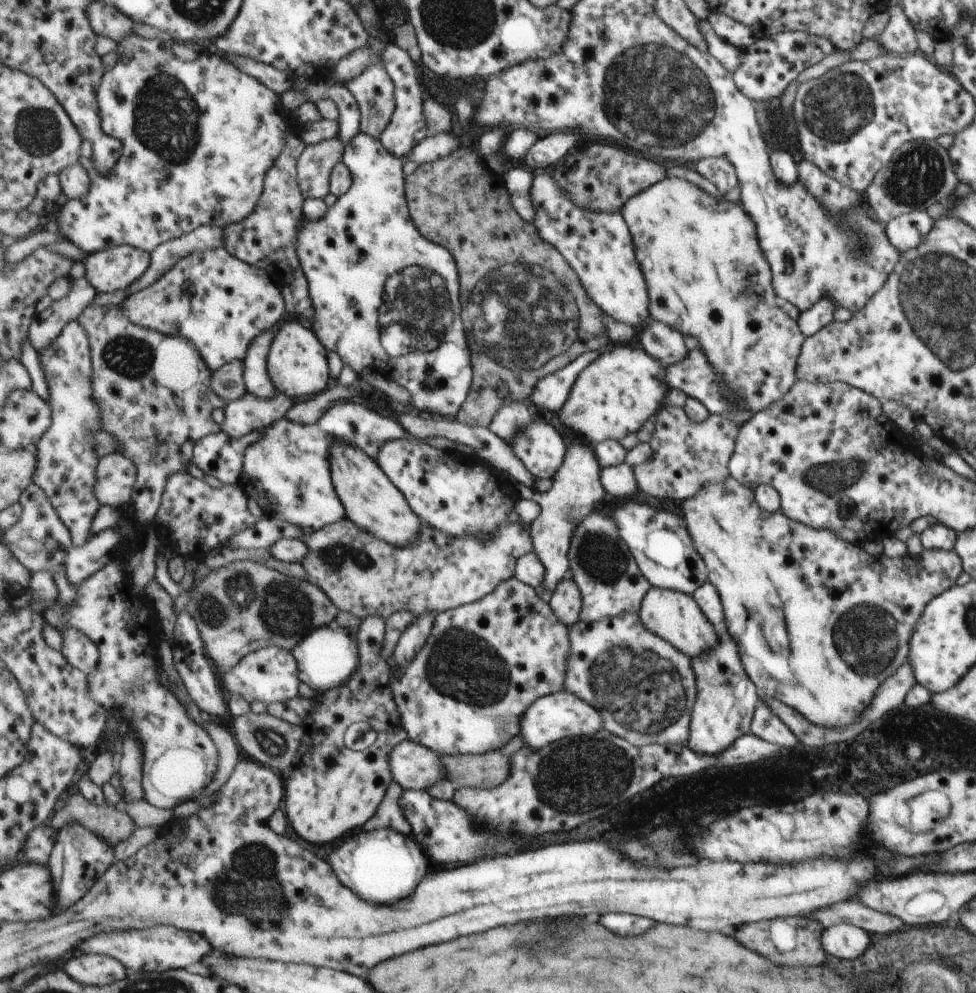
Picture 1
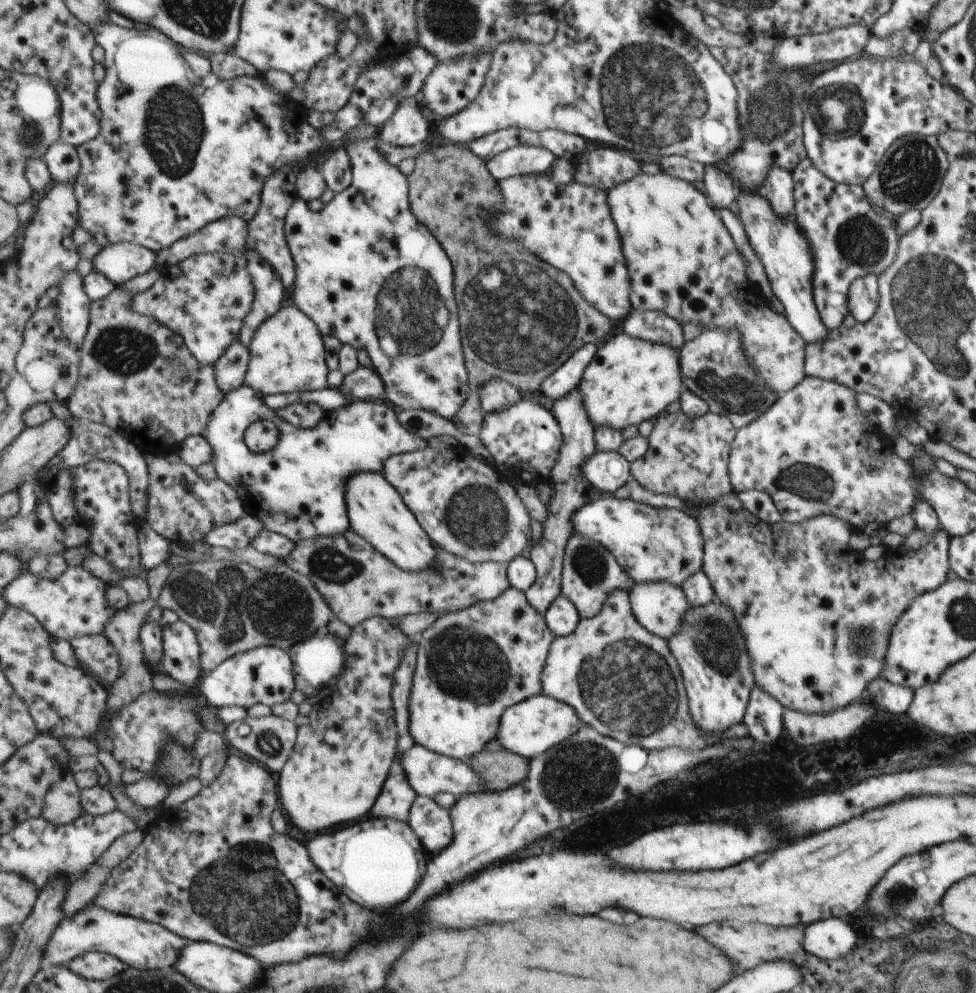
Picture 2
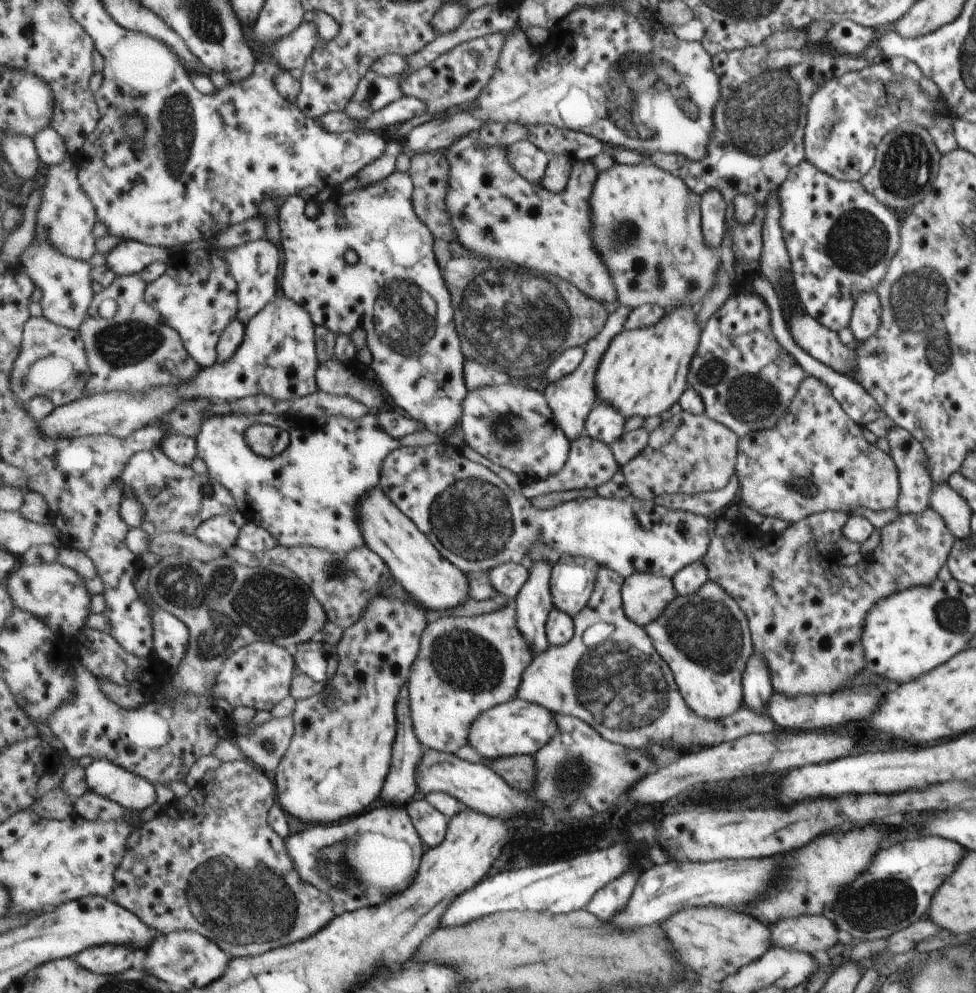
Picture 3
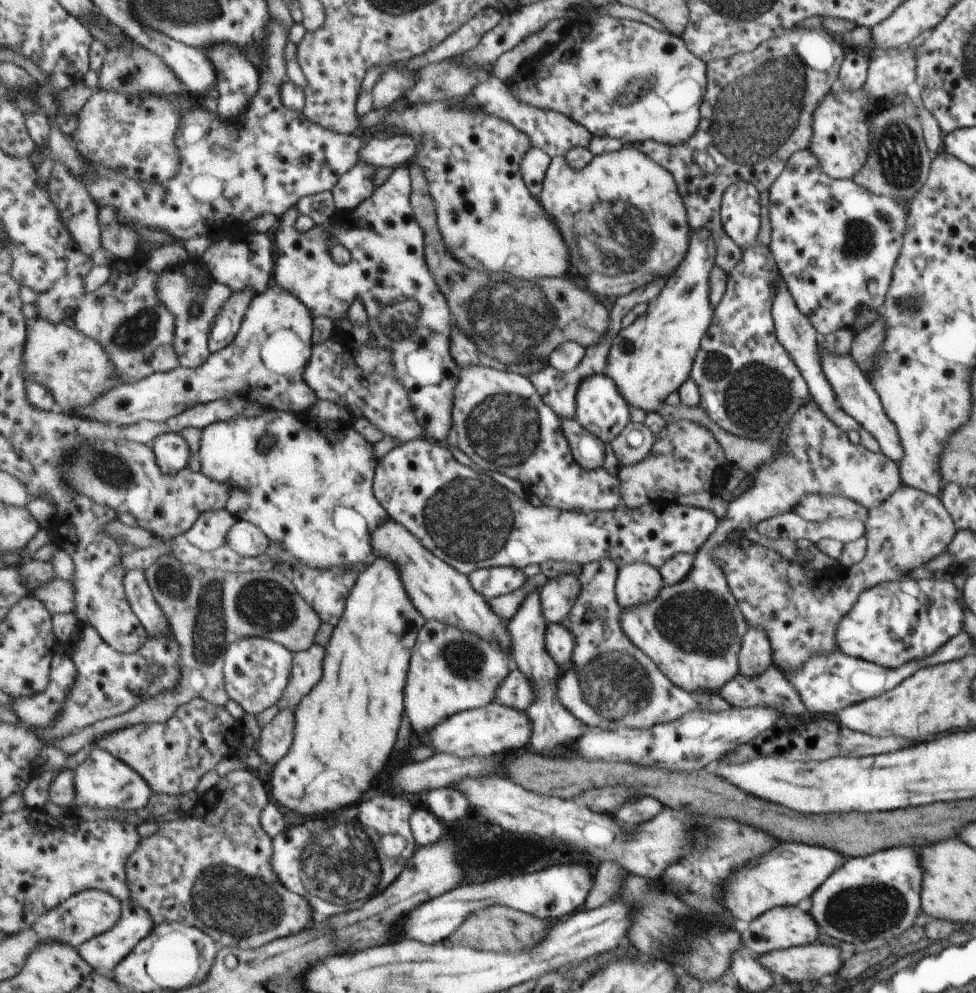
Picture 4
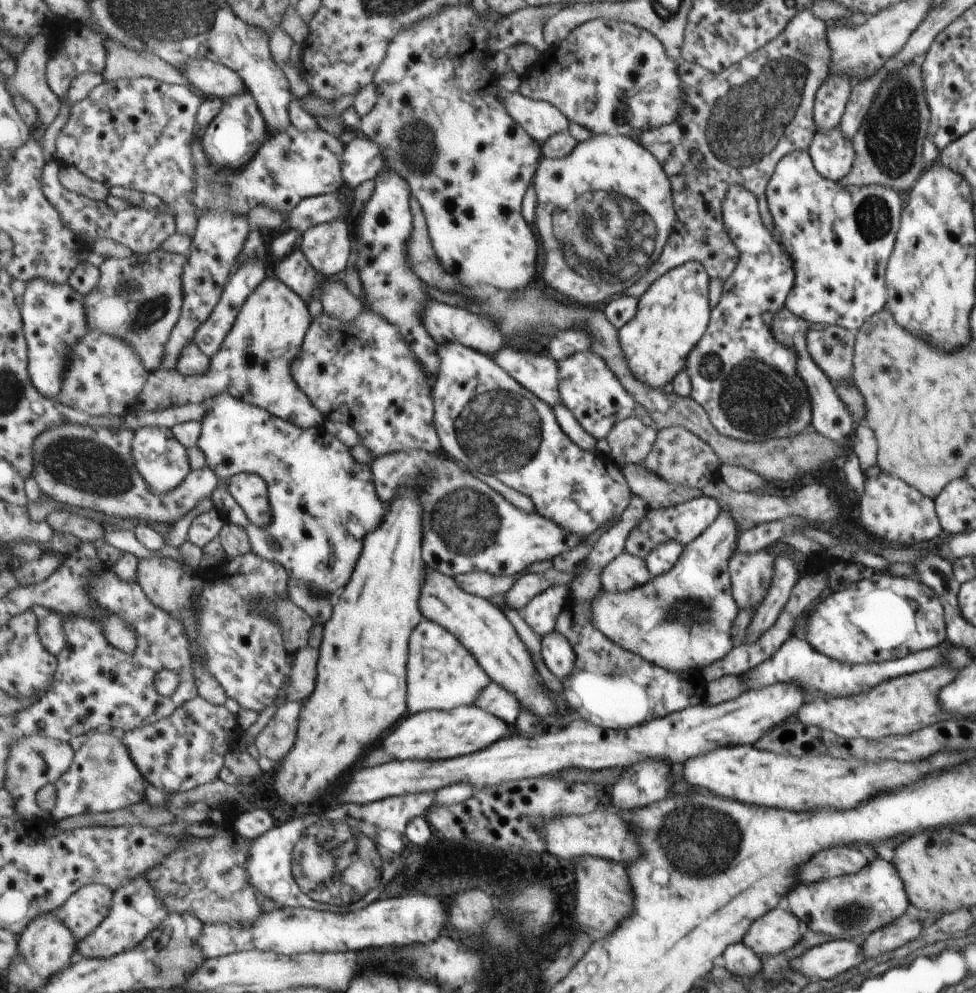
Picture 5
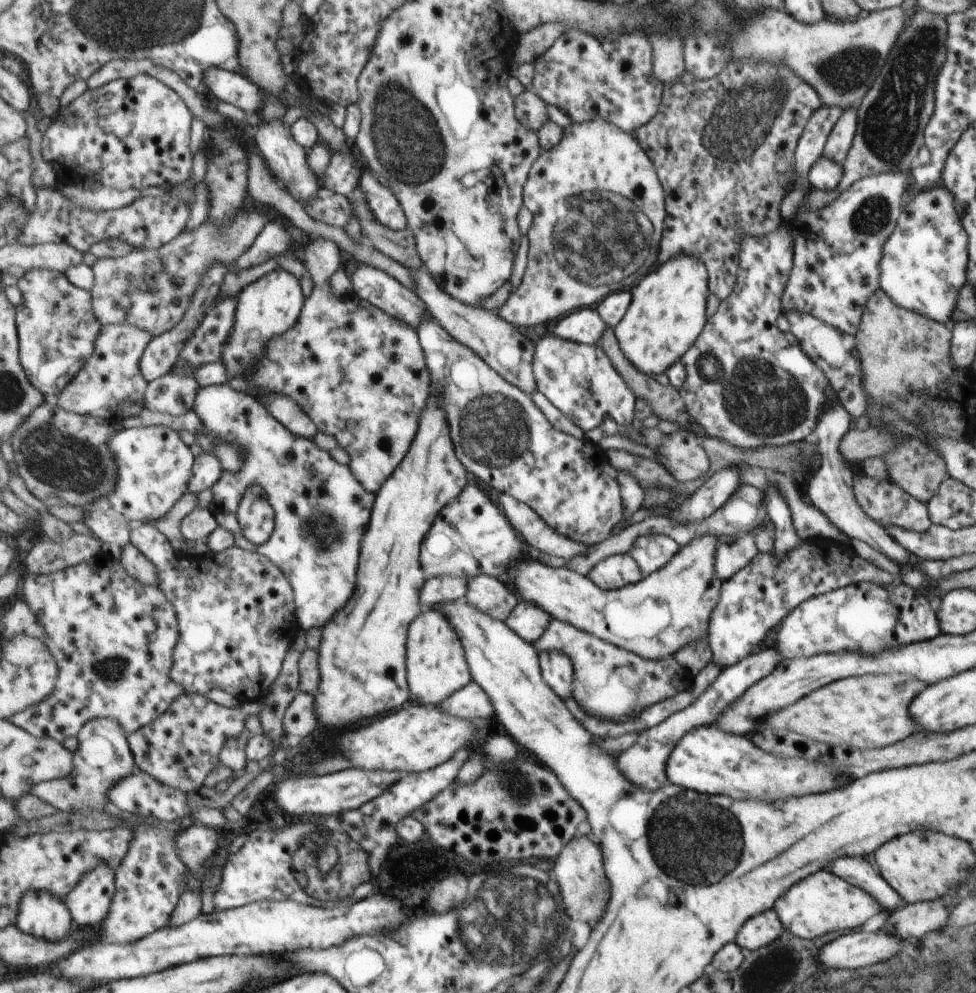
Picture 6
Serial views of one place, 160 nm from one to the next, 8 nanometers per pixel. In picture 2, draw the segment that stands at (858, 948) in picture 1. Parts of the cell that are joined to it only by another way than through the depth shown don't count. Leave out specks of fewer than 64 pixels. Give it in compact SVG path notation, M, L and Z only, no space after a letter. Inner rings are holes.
M827 918L807 926L803 948L820 959L837 960L855 946L857 935L846 920Z

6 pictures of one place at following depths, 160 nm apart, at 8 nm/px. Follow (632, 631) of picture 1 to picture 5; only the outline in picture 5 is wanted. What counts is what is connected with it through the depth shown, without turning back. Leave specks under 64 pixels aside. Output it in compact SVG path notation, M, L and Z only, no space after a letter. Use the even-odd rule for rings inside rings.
M632 496L630 504L620 514L619 522L601 533L588 556L579 562L578 575L569 585L571 602L567 604L556 625L556 629L571 641L577 655L574 672L561 681L568 704L579 718L603 726L604 729L629 729L703 703L703 697L693 696L692 685L681 679L679 673L655 666L639 655L621 648L592 622L592 606L602 590L602 570L618 554L624 552L623 547L630 530L641 520L646 510L646 502ZM495 681L487 686L475 704L491 711L494 715L499 715L511 724L515 724L522 713L520 698Z

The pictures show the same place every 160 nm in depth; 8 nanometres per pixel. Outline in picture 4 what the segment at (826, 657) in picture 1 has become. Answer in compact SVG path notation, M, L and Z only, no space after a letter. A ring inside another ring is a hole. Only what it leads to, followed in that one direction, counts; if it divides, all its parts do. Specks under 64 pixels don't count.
M900 484L900 486L895 489L881 505L875 507L874 509L867 510L868 519L863 523L865 527L864 537L866 538L866 551L863 558L857 564L851 565L848 568L830 568L826 572L813 570L811 567L806 567L802 562L793 562L791 559L783 558L776 550L771 550L770 548L761 546L759 543L751 542L750 540L748 541L745 539L744 535L739 535L734 539L727 538L722 545L717 545L714 548L714 561L726 577L726 583L727 586L730 587L730 593L734 595L735 602L738 603L742 614L745 616L746 626L752 629L761 629L766 634L772 654L772 664L782 673L793 673L797 669L801 669L802 665L814 655L826 655L837 652L838 646L836 645L835 638L836 627L839 626L839 622L842 620L844 615L851 610L854 602L859 596L859 593L873 588L882 582L895 581L899 577L907 577L907 573L911 572L913 568L919 568L919 566L926 565L932 558L935 558L938 554L945 551L946 546L951 542L953 535L957 532L949 513L945 510L945 507L941 504L938 497L921 492L920 490L903 484Z

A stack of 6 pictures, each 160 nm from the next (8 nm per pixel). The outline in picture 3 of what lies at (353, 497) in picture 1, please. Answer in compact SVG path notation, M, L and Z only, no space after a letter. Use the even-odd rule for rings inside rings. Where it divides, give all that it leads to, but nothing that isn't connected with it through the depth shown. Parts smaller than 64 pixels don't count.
M380 484L360 498L356 504L356 519L366 545L383 557L396 580L418 598L427 611L442 613L471 599L467 573L442 555L434 542L394 503Z

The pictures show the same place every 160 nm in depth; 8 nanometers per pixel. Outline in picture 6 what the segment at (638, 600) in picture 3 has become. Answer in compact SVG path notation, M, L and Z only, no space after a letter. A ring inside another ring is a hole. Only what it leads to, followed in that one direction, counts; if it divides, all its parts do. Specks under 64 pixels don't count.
M629 553L611 555L600 560L599 564L597 564L591 572L587 572L587 575L603 590L618 589L628 584L635 584L642 579L641 571L637 563L632 559Z

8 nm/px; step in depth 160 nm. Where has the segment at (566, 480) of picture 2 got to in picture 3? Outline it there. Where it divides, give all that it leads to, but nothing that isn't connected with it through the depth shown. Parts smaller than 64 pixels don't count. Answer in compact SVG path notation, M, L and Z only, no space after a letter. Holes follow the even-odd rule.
M620 304L620 306L610 314L609 320L602 326L598 336L592 338L586 344L586 356L582 364L579 365L579 368L575 370L573 374L570 374L569 377L562 378L562 380L557 383L549 383L547 384L547 388L545 388L544 394L550 403L551 410L554 410L556 422L562 427L563 432L570 438L571 442L579 440L587 434L587 417L593 410L593 407L599 402L598 392L595 388L595 377L597 369L599 368L599 359L612 338L624 329L623 322L626 321L627 313L629 313L630 310L629 307ZM545 560L533 562L529 580L515 599L518 627L534 650L534 656L545 652L552 644L546 633L550 612L556 607L551 590L554 564Z

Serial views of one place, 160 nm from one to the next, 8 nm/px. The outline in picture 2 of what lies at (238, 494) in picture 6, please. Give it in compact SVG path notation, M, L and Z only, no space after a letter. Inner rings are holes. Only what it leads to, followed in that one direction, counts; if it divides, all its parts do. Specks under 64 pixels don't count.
M249 385L226 393L221 405L214 410L207 425L205 436L214 450L212 462L218 478L228 482L242 497L249 515L260 518L265 529L289 537L296 543L315 537L332 537L351 529L350 512L346 501L346 482L351 475L361 471L383 473L386 460L393 455L403 454L429 446L426 438L409 432L400 421L399 412L385 406L383 402L352 401L350 405L330 410L315 428L301 428L276 416L264 399L263 394ZM257 420L271 420L279 427L279 442L268 451L253 452L245 444L247 428Z

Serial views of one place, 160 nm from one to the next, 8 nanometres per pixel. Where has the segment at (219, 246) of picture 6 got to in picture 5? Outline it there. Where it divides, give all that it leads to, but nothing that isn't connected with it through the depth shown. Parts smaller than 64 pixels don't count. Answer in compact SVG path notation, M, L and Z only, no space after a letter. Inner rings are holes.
M163 248L148 255L127 256L123 259L106 259L99 267L102 272L99 284L86 296L86 317L90 330L101 331L127 341L149 371L156 371L164 364L166 346L175 326L182 316L184 292L182 272L187 262L185 255L176 255Z

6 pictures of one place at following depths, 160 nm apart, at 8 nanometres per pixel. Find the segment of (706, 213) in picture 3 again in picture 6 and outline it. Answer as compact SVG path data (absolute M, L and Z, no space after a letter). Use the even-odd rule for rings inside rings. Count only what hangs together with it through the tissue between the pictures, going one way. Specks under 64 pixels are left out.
M679 255L664 262L657 267L657 270L649 271L647 275L640 278L640 281L632 287L631 302L622 319L612 329L622 353L639 372L648 377L665 373L693 344L706 321L705 307L708 293L706 267L699 259L687 255Z

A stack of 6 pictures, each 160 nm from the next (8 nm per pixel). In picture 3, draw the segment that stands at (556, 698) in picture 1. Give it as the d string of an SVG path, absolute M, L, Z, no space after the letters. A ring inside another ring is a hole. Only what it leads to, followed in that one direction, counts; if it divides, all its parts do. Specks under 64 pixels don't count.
M517 698L501 703L483 713L474 722L469 745L483 756L484 762L513 755L534 756L544 746L549 745L560 732L560 726L554 714L555 712L551 712L546 706L529 702L527 699Z

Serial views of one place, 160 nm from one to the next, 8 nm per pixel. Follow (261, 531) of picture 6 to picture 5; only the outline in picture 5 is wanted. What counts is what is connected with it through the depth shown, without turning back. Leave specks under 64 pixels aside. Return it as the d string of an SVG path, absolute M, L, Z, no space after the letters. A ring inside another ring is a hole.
M239 473L231 477L226 485L257 526L271 527L272 505L268 495L268 484L260 474Z

